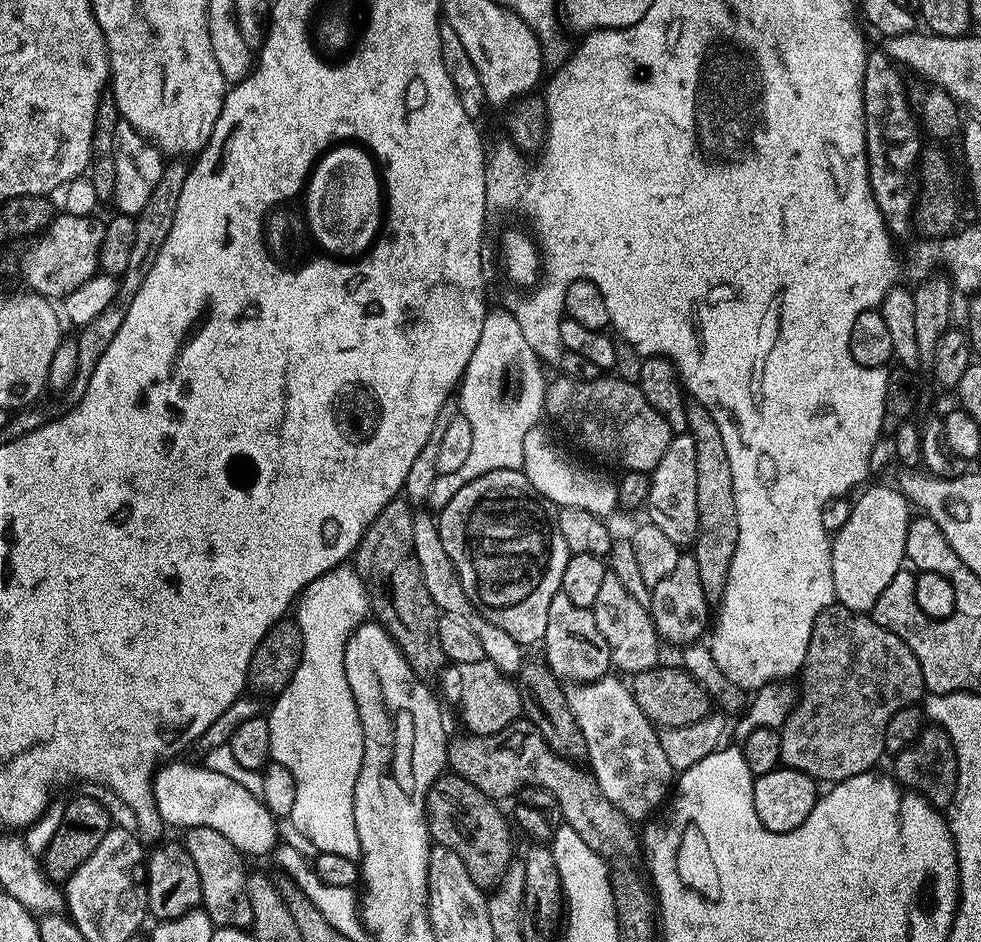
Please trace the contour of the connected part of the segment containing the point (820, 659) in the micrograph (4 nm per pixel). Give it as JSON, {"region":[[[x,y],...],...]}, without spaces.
{"region":[[[838,603],[822,610],[814,622],[803,676],[804,692],[802,688],[792,711],[778,728],[782,742],[780,762],[785,768],[805,772],[817,782],[839,782],[873,771],[880,756],[885,755],[886,722],[890,722],[898,710],[919,705],[926,696],[922,670],[910,646],[906,646],[898,634],[878,626],[871,615],[843,608]]]}

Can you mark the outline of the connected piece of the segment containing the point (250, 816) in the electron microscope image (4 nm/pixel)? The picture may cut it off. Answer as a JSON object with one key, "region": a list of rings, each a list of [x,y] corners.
{"region":[[[172,760],[161,765],[153,775],[155,804],[159,816],[169,827],[208,828],[225,835],[243,855],[271,853],[274,841],[269,833],[272,826],[266,804],[254,798],[248,790],[227,776],[208,769],[204,764]]]}

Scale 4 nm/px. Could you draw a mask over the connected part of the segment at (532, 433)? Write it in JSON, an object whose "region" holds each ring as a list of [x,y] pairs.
{"region":[[[535,426],[529,430],[525,438],[523,474],[550,502],[560,508],[566,506],[578,506],[578,510],[590,510],[590,514],[611,517],[617,511],[617,485],[608,481],[606,477],[599,476],[596,472],[591,472],[588,468],[579,468],[576,464],[571,464],[564,456],[556,453],[556,448],[552,445],[552,440],[543,432],[540,426]]]}

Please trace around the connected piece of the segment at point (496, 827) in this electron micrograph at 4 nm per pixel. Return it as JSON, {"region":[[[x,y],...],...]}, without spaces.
{"region":[[[445,774],[430,786],[424,800],[424,811],[428,813],[428,835],[437,845],[454,851],[465,863],[470,878],[480,889],[488,890],[503,875],[510,859],[509,853],[500,852],[496,844],[508,840],[508,828],[500,817],[497,801],[482,794],[460,776]]]}

